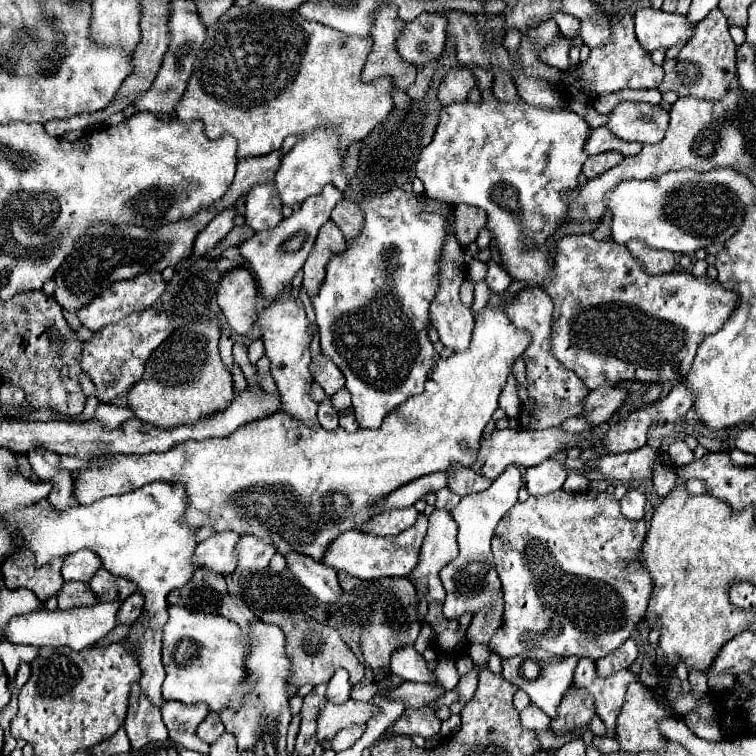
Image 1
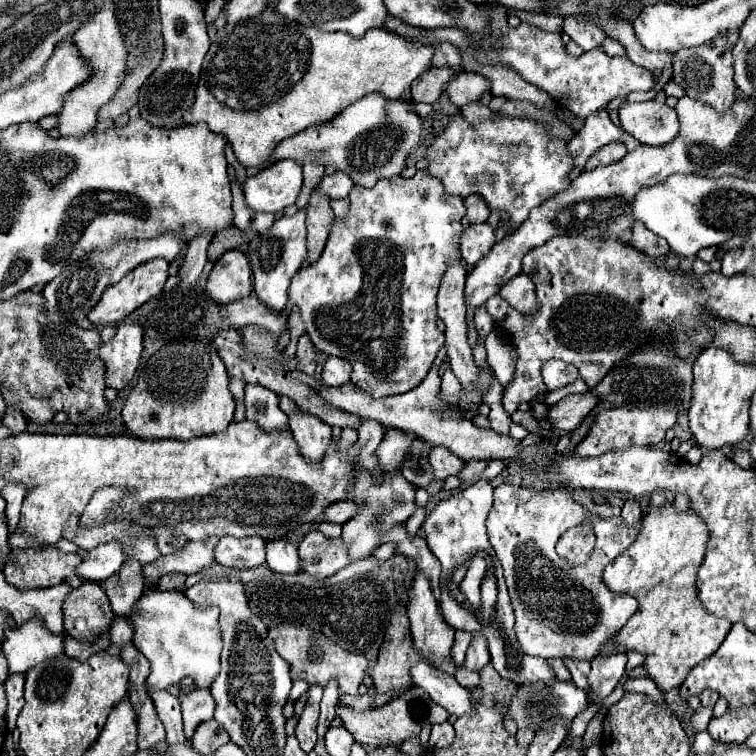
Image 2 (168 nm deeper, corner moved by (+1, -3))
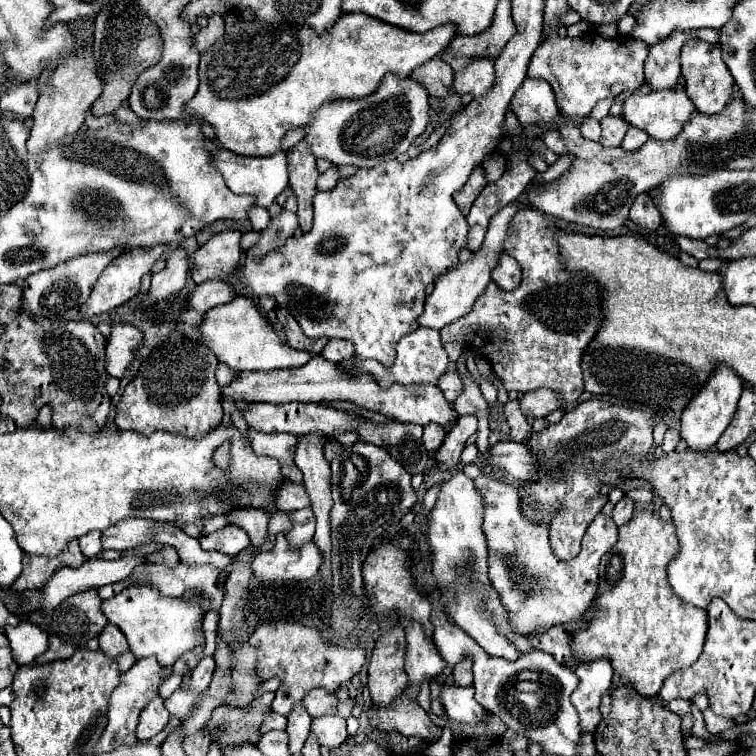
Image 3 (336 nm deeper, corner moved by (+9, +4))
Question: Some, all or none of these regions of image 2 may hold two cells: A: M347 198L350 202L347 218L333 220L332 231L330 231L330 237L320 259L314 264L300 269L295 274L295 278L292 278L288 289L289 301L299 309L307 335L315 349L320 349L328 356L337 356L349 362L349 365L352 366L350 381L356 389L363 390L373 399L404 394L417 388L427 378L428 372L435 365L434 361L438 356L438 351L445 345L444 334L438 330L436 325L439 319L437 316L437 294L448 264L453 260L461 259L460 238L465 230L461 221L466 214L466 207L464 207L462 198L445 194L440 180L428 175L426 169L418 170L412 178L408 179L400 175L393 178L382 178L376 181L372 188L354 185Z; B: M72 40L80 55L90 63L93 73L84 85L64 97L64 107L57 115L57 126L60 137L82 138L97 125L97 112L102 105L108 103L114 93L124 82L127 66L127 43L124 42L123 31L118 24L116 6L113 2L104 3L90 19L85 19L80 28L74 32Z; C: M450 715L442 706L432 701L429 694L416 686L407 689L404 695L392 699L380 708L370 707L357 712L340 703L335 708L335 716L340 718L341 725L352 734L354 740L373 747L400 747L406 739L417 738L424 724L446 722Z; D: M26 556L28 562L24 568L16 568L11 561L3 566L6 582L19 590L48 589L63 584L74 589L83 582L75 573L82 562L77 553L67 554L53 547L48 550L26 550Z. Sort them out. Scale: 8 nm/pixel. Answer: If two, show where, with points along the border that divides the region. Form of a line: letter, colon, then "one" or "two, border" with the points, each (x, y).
A: one
B: one
C: one
D: one

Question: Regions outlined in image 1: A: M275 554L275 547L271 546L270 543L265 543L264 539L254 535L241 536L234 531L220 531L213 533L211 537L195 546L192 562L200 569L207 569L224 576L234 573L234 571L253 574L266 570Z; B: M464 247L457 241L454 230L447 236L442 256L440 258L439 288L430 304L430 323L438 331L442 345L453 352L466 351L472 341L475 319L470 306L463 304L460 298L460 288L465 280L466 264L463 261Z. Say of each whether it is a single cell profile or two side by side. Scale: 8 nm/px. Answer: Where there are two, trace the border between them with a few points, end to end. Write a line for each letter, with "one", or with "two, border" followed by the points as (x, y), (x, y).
A: two, border (241, 536), (235, 545), (235, 567), (237, 570)
B: one

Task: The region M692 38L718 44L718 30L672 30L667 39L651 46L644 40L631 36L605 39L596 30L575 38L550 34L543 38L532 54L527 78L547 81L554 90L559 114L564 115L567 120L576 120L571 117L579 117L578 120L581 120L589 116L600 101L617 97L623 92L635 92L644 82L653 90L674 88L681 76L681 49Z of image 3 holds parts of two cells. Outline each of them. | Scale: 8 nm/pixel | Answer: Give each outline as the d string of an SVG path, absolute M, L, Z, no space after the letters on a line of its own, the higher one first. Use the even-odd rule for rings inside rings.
M711 28L672 30L667 39L649 46L643 71L645 82L651 89L665 90L676 86L681 76L681 49L684 43L692 38L718 44L718 30Z
M596 30L575 38L550 34L543 38L532 54L527 78L547 81L554 90L559 114L567 120L576 120L571 117L581 120L589 116L600 101L638 90L645 82L643 69L648 53L648 43L631 36L605 39Z

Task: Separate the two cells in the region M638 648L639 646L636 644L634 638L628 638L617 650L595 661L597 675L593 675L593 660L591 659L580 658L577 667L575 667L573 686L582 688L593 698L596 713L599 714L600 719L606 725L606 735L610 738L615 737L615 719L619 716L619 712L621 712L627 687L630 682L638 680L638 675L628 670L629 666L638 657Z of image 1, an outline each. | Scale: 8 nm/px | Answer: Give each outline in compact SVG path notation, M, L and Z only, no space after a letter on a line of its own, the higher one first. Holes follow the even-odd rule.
M628 638L617 650L595 661L597 675L601 678L610 677L623 669L628 669L638 657L638 648L634 638Z
M580 658L573 675L573 686L582 688L593 698L596 713L606 725L606 735L615 737L615 719L621 712L624 696L630 682L638 680L638 675L623 669L610 677L593 675L593 660Z

